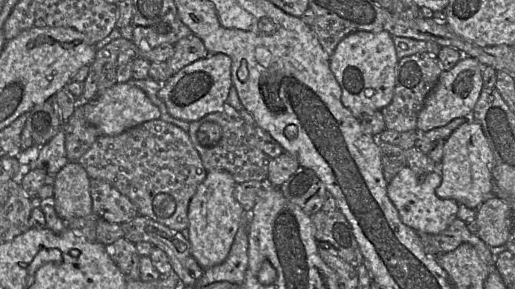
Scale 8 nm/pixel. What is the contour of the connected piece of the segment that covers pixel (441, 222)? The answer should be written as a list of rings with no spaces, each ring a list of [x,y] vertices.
[[[439,165],[433,172],[414,170],[405,166],[387,184],[387,195],[396,207],[401,221],[417,233],[439,234],[458,218],[458,202],[453,199],[441,199],[436,195],[436,189],[441,181]]]

